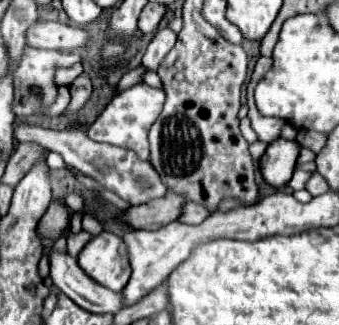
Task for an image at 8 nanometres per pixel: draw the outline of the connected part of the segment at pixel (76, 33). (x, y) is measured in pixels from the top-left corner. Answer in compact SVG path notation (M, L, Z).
M37 21L27 31L27 45L35 49L75 51L87 45L87 33L79 27Z

